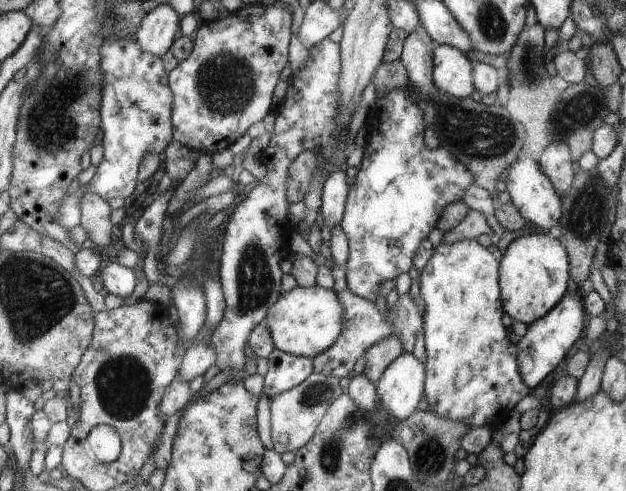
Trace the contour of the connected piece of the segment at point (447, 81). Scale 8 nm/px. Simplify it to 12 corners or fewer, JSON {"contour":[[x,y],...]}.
{"contour":[[450,45],[432,50],[432,85],[464,99],[476,88],[473,63]]}

